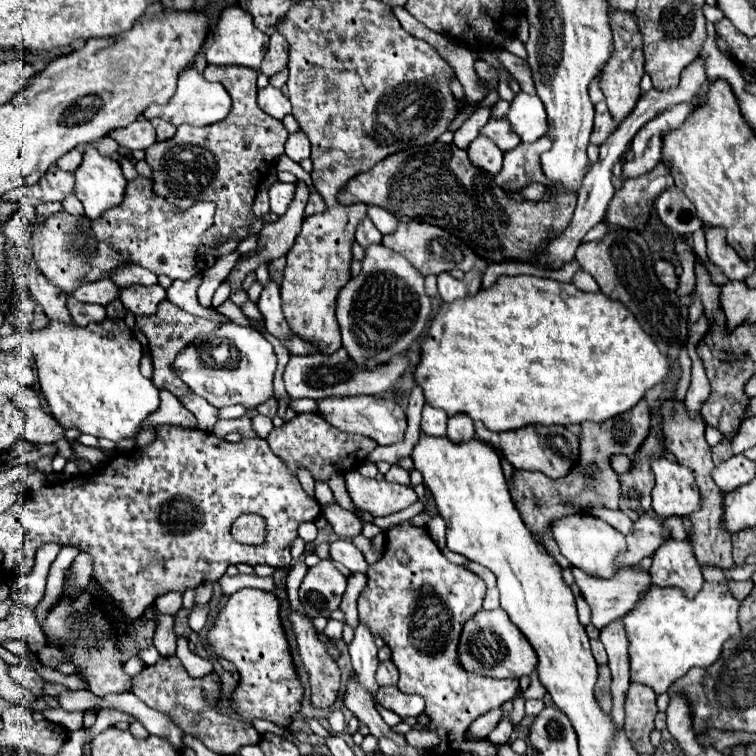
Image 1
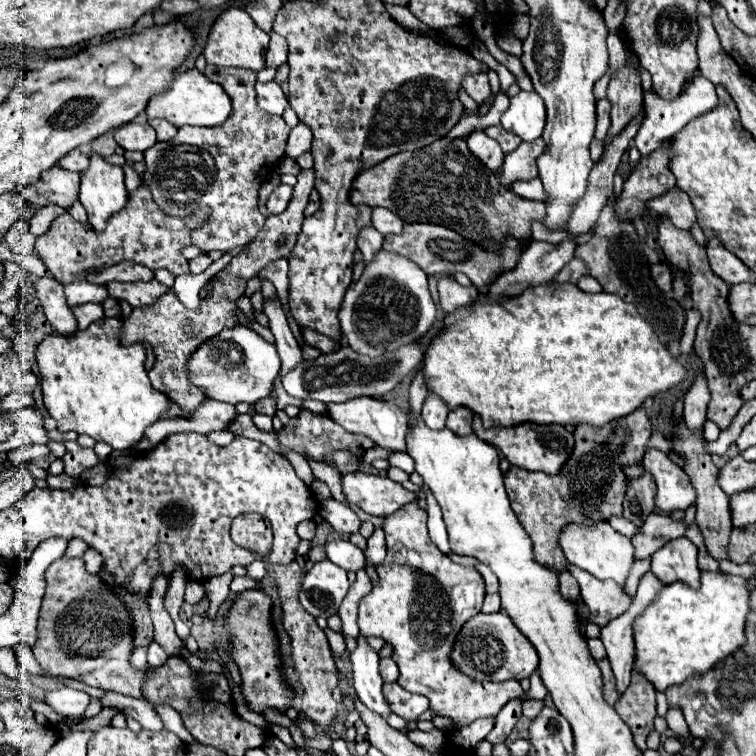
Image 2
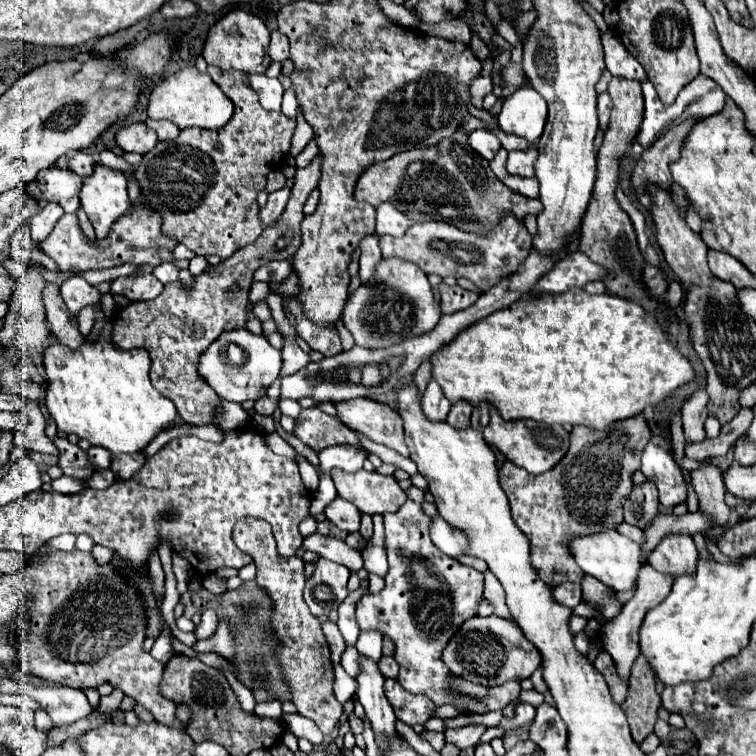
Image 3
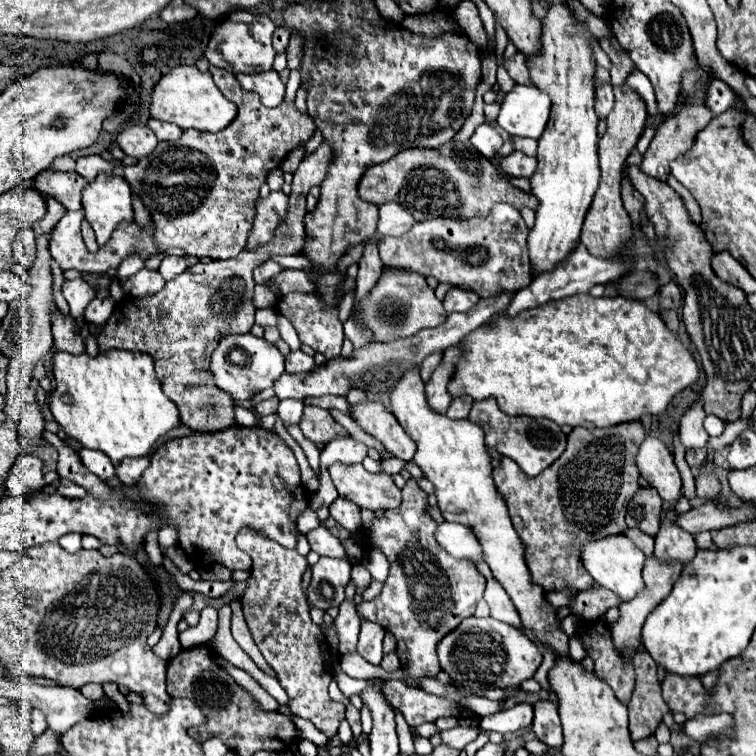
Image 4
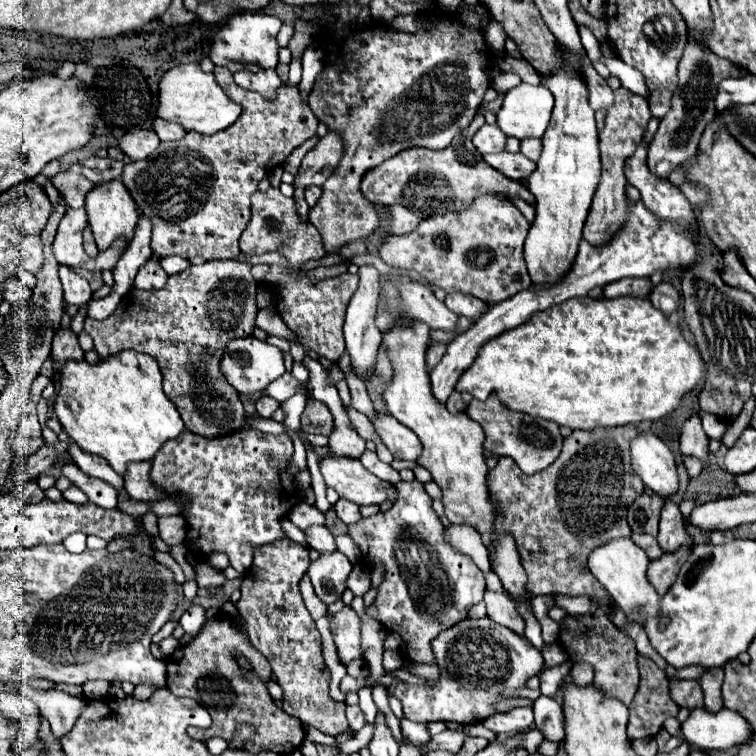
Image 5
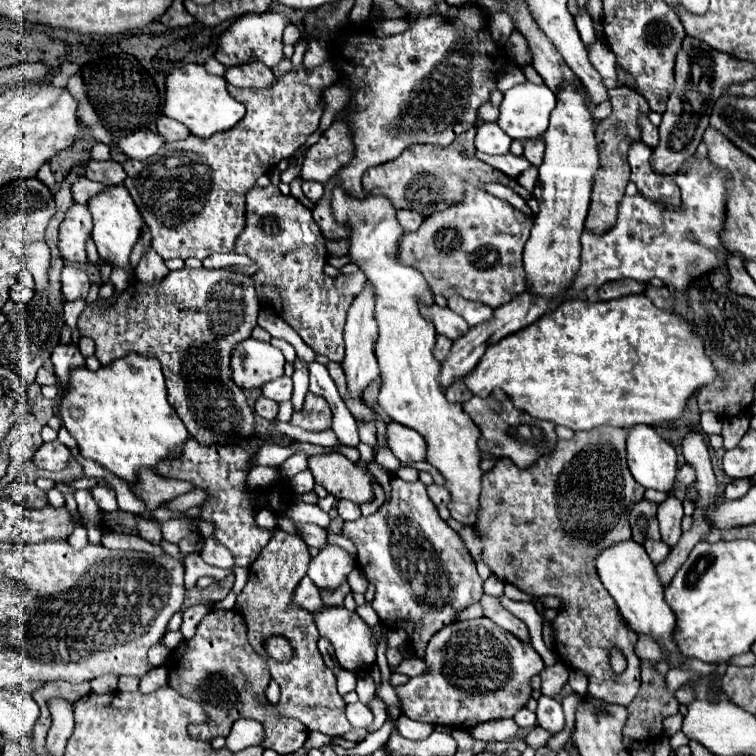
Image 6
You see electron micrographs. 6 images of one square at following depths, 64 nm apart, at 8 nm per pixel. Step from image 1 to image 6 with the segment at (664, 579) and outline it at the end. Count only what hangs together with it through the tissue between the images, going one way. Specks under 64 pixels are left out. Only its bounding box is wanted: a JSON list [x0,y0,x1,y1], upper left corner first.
[658,496,682,548]

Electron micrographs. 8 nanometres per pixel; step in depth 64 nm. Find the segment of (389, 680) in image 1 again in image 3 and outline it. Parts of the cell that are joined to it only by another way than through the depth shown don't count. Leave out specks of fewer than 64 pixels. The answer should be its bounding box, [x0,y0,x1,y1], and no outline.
[378,656,398,678]

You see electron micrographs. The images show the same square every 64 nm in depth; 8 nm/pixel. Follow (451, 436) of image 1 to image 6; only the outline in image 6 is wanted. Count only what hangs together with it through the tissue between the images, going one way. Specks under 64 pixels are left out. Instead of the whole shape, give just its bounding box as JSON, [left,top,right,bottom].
[446,380,472,404]

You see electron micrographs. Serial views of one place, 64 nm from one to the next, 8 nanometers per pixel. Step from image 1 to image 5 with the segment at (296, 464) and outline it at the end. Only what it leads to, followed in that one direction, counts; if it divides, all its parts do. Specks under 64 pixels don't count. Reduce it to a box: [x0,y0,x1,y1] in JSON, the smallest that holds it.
[302,398,334,436]

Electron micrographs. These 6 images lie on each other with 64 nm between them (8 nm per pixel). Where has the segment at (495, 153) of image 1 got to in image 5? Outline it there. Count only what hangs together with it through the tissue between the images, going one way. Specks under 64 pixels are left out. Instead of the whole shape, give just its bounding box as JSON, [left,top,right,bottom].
[472,124,506,154]

